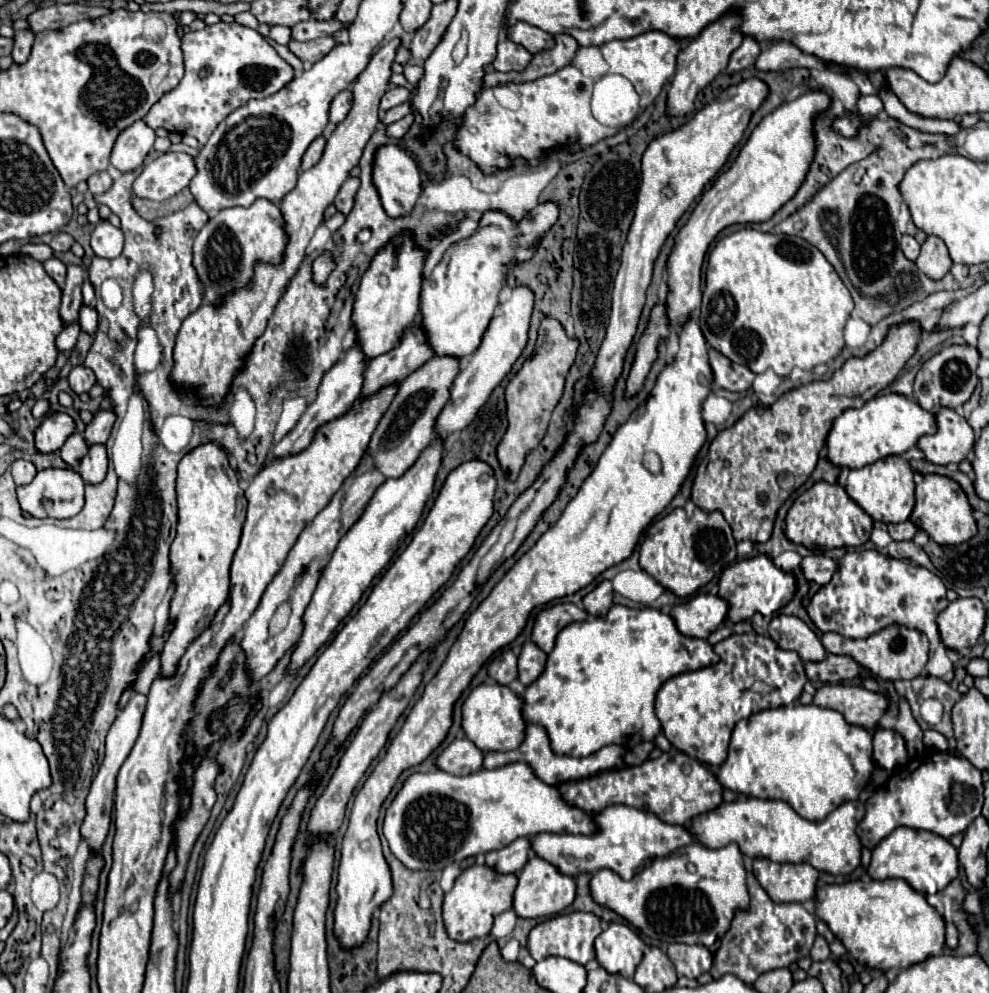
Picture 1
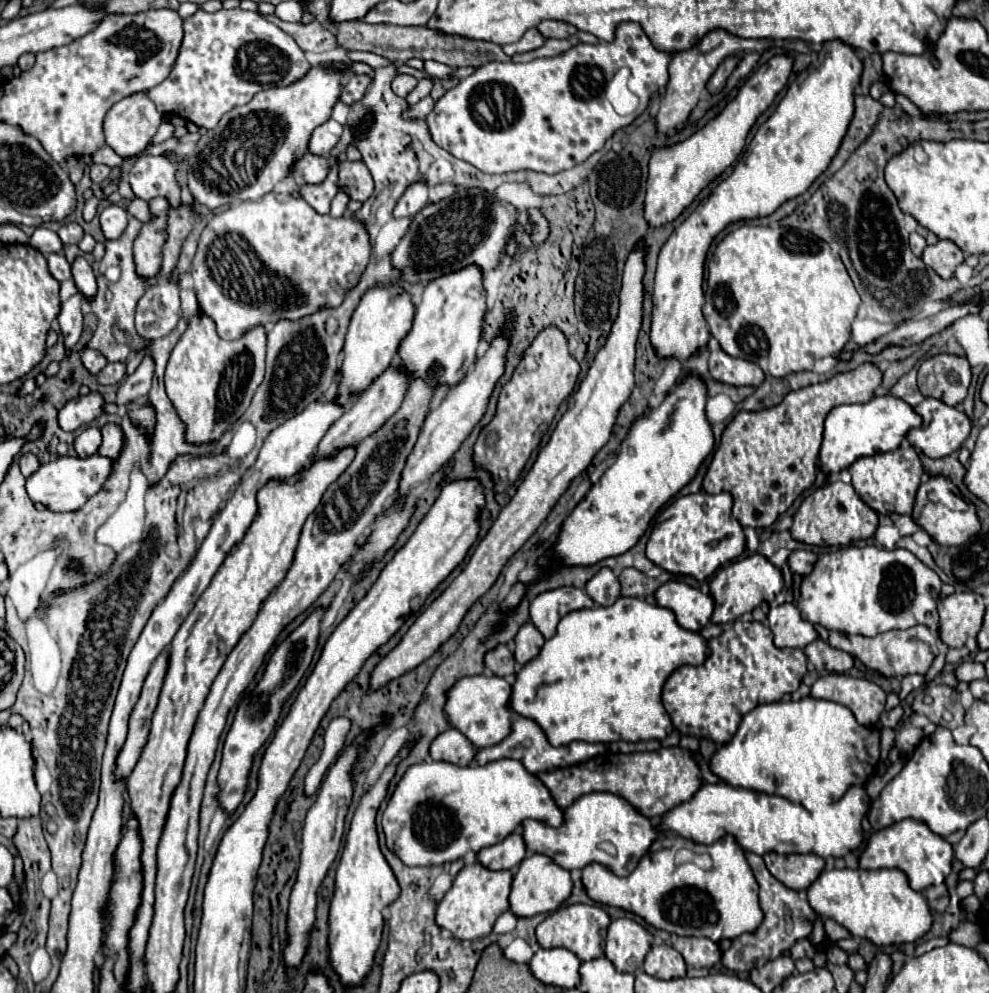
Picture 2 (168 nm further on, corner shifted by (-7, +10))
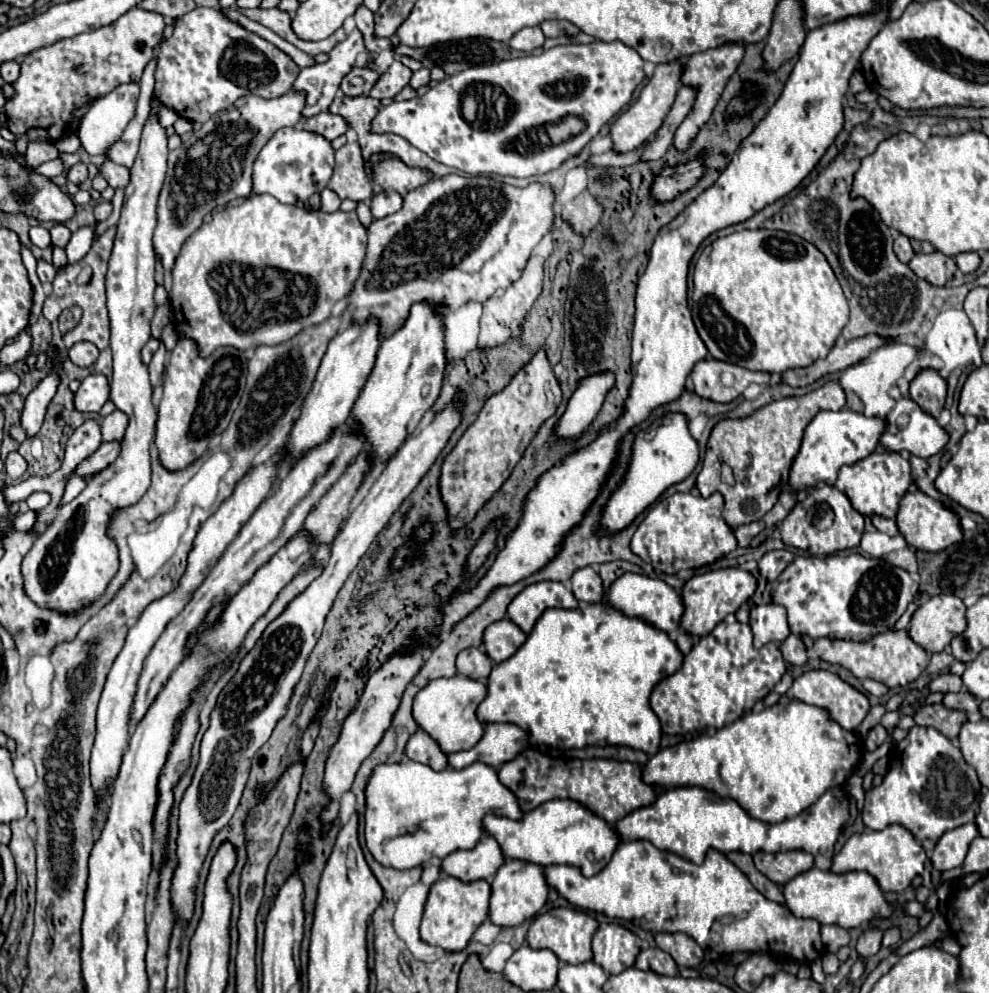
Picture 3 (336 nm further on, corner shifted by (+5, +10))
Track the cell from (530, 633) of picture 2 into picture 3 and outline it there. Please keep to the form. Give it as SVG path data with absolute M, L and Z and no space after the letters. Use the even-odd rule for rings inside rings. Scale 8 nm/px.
M500 619L500 623L492 623L492 627L486 627L484 631L484 647L486 655L500 663L516 653L516 649L524 643L526 635L518 625L514 625L510 619Z

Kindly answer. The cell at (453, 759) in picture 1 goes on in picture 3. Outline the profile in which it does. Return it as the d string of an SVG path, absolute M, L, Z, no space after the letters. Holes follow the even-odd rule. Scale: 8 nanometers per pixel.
M416 731L412 739L408 739L408 747L404 749L404 753L412 761L428 763L428 767L432 767L434 771L442 771L448 767L446 755L440 751L436 741L430 739L430 735L424 731Z

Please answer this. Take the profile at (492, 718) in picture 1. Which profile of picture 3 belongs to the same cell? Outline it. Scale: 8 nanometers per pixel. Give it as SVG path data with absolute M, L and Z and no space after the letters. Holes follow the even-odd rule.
M454 675L450 679L434 679L414 697L412 715L422 731L432 735L440 749L450 755L456 751L472 749L484 735L484 725L476 719L476 707L484 701L488 689L484 683L468 679L464 675Z

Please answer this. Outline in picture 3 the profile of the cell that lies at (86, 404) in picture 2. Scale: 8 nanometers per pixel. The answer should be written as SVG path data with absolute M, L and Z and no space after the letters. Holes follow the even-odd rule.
M92 373L82 381L74 403L76 409L82 413L98 413L108 399L110 399L108 377L102 373Z

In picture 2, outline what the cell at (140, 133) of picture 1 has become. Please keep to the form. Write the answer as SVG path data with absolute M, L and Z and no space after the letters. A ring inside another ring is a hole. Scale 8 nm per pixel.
M136 93L108 111L104 121L106 143L122 157L138 155L152 141L160 123L162 115L154 103L144 93Z

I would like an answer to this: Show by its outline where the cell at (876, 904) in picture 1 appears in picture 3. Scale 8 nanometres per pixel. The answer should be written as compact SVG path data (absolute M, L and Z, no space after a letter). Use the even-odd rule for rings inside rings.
M816 867L804 871L804 875L796 875L790 879L784 889L786 907L794 917L816 919L820 925L840 925L844 929L860 927L870 923L876 917L888 917L892 913L892 905L884 899L882 889L876 879L864 871L852 871L844 875L836 875L832 871L820 871Z

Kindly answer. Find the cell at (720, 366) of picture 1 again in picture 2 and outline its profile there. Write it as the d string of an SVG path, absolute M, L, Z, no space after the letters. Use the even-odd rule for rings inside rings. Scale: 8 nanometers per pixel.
M722 349L712 351L708 359L710 375L728 385L750 385L758 387L764 381L764 371L746 359L736 359L724 353Z

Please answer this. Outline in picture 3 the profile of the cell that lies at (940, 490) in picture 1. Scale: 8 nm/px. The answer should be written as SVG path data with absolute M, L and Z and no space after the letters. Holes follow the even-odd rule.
M908 491L900 499L900 509L896 515L896 525L900 535L906 539L906 543L918 551L928 551L928 553L938 553L952 543L958 543L962 539L962 529L960 529L960 519L946 509L940 501L934 501L932 497L924 495L922 491Z

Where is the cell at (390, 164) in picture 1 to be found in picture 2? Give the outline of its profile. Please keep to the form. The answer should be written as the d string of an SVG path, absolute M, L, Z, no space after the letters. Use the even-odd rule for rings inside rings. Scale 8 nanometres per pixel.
M424 181L412 183L412 187L408 187L408 191L404 191L404 195L398 199L398 205L394 209L394 217L398 219L398 217L418 213L428 203L426 191L428 191L428 185Z

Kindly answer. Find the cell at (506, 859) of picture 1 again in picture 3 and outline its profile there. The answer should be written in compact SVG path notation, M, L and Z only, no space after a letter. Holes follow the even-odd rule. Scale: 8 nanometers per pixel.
M482 835L474 849L454 851L442 859L442 871L450 877L456 877L464 883L486 879L490 881L498 867L504 863L500 845L490 835Z

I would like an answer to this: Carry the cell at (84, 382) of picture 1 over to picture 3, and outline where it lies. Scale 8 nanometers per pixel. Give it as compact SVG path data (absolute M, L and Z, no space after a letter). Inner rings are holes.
M80 341L80 343L74 343L68 349L68 357L78 367L92 367L96 363L96 359L98 359L98 349L96 349L94 343Z

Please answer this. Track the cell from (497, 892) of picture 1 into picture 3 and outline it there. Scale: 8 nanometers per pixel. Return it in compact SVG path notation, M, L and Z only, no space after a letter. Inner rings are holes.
M450 875L438 879L428 893L424 905L424 917L420 925L420 937L428 945L438 945L444 951L462 951L480 923L488 919L488 901L490 901L490 885L480 879L474 883L462 883Z

